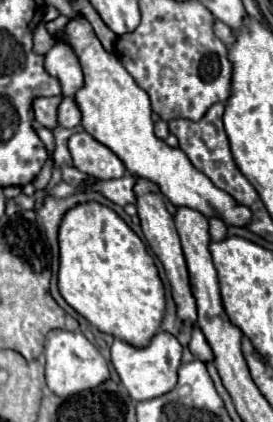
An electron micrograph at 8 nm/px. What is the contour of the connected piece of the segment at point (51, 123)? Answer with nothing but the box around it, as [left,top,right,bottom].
[33,95,63,131]

